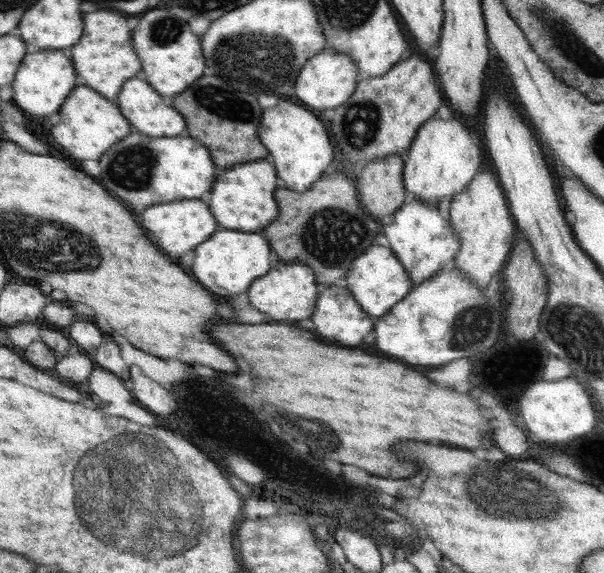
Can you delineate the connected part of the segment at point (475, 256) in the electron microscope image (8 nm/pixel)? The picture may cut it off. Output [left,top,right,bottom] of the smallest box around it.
[450,171,516,289]

